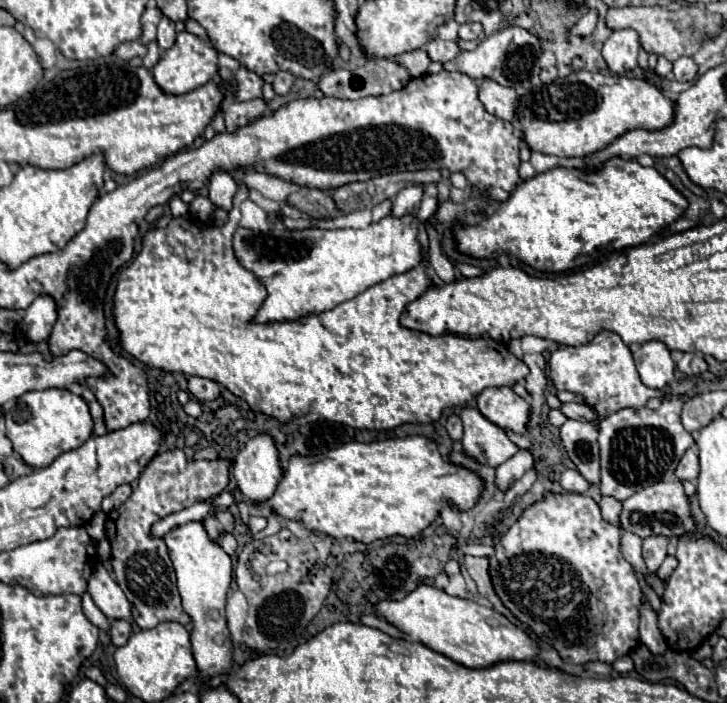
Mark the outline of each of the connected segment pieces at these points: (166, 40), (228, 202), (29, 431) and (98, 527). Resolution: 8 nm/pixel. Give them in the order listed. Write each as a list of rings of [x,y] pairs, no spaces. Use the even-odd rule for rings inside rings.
[[[163,16],[161,22],[159,22],[159,28],[157,28],[159,48],[161,48],[161,50],[169,50],[169,48],[173,46],[175,36],[177,36],[177,32],[175,32],[175,22],[169,20],[167,16]]]
[[[213,172],[211,180],[209,180],[209,198],[217,208],[223,210],[231,210],[233,206],[233,196],[237,192],[237,182],[231,178],[229,172]]]
[[[63,388],[25,392],[5,414],[5,422],[7,438],[13,442],[13,450],[33,468],[49,466],[59,454],[79,448],[93,432],[93,418],[87,402]]]
[[[97,512],[97,516],[93,516],[93,520],[85,526],[85,530],[89,532],[89,536],[93,536],[93,540],[101,540],[101,536],[105,536],[105,514]]]

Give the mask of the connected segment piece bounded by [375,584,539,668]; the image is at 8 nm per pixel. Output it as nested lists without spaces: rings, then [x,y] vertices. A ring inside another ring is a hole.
[[[419,584],[403,600],[381,600],[375,604],[375,610],[377,616],[393,624],[409,640],[417,640],[469,668],[487,668],[501,660],[535,660],[535,654],[539,652],[539,646],[523,630],[493,608],[449,596],[429,584]],[[489,618],[495,618],[497,626],[491,626]]]

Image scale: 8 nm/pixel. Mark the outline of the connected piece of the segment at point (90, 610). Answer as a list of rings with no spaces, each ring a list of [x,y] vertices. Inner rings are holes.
[[[89,594],[83,596],[83,612],[85,612],[85,616],[87,616],[95,626],[99,626],[101,630],[109,632],[109,620],[107,620],[107,616],[95,606],[95,602],[91,600]]]

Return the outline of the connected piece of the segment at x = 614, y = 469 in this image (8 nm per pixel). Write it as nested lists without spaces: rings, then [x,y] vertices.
[[[667,400],[657,410],[623,408],[603,420],[597,420],[595,410],[589,408],[587,404],[563,404],[561,412],[573,420],[595,422],[595,426],[599,430],[599,448],[601,448],[601,494],[613,496],[617,500],[625,500],[625,498],[633,496],[633,492],[639,492],[641,488],[647,488],[649,484],[673,480],[675,468],[677,468],[683,452],[689,450],[695,442],[693,436],[681,424],[681,408],[683,408],[683,400]]]

